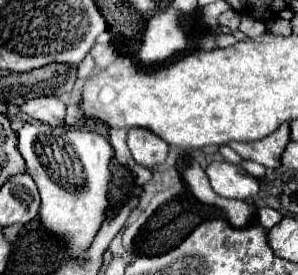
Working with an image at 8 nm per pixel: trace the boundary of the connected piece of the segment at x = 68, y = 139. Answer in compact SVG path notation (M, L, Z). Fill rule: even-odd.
M24 123L18 131L18 151L40 191L42 225L64 241L68 257L78 259L94 241L108 213L106 191L110 183L108 163L114 153L112 145L92 131Z

